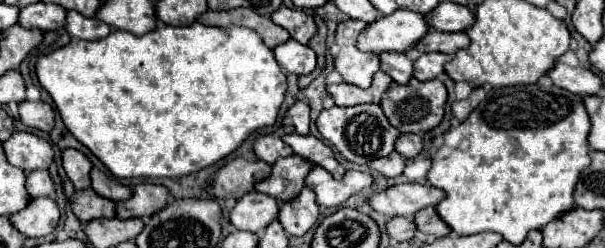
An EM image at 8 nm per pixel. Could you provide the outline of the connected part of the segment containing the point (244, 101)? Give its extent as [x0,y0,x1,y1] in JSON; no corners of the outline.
[36,21,288,179]

